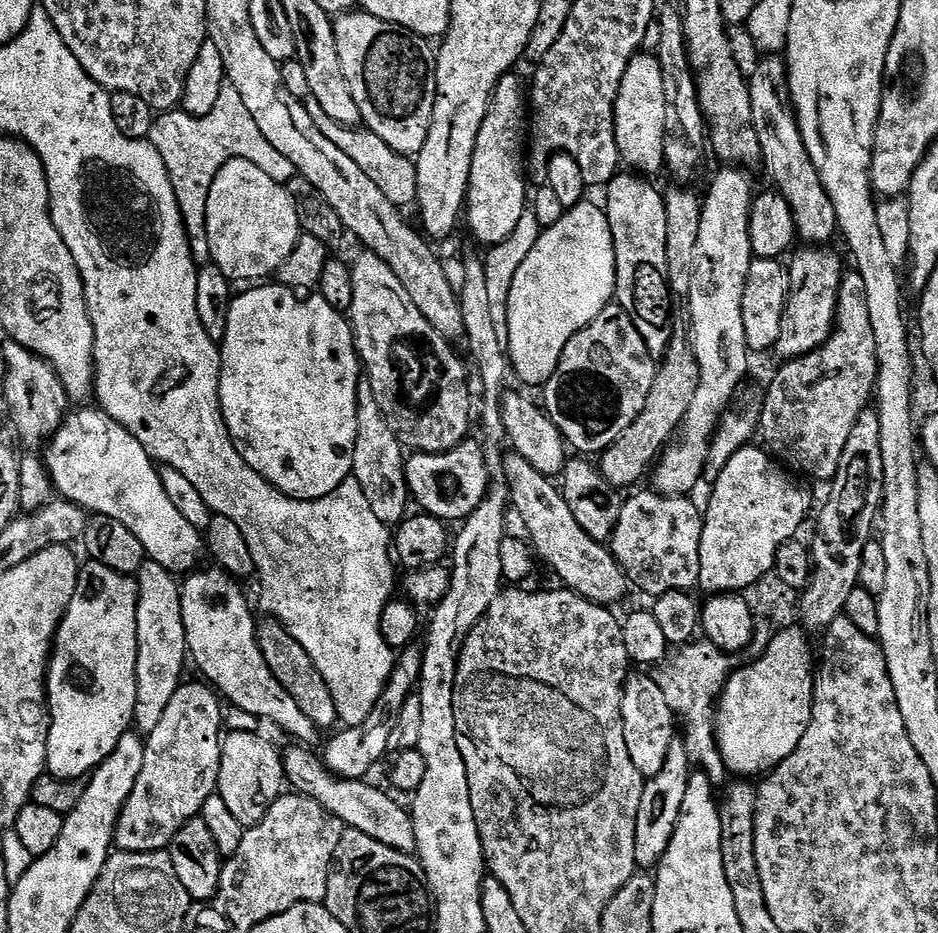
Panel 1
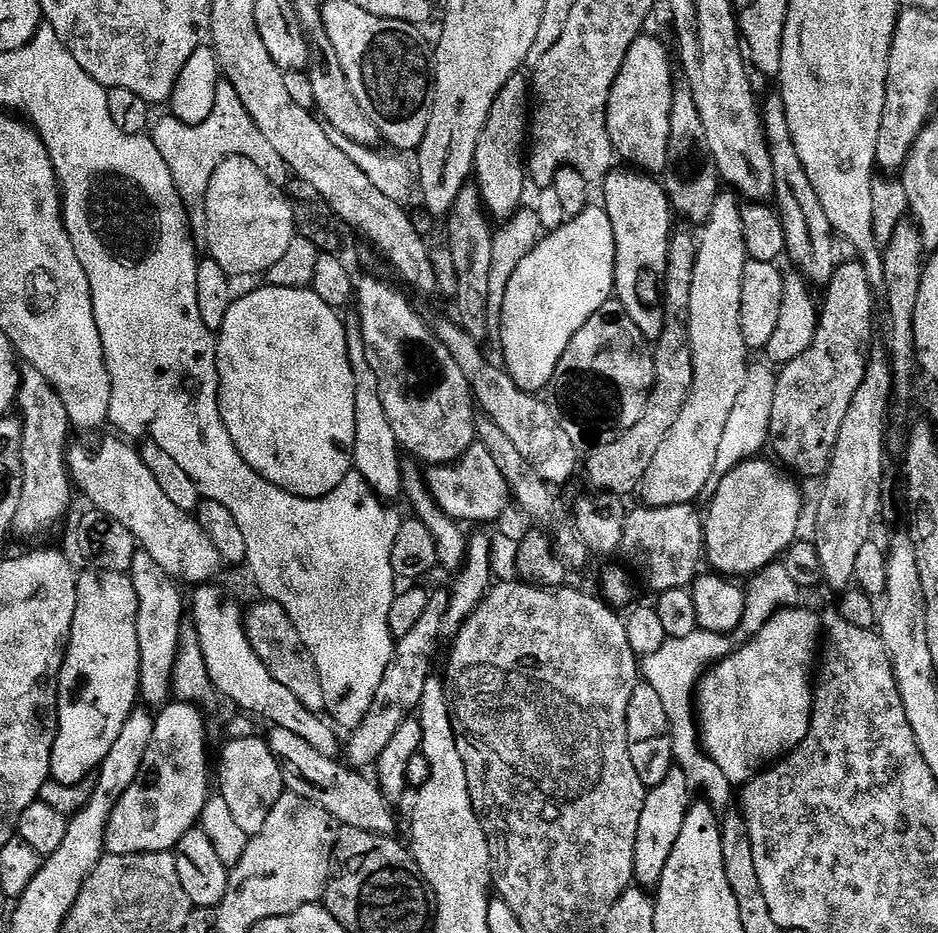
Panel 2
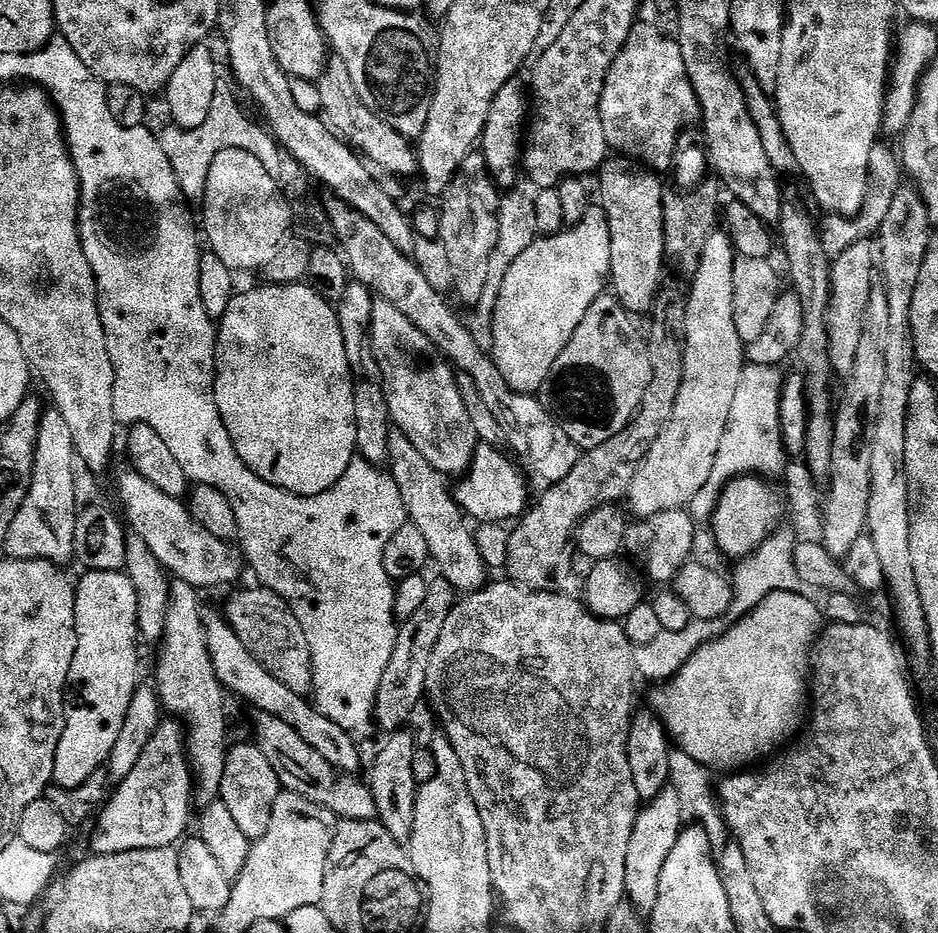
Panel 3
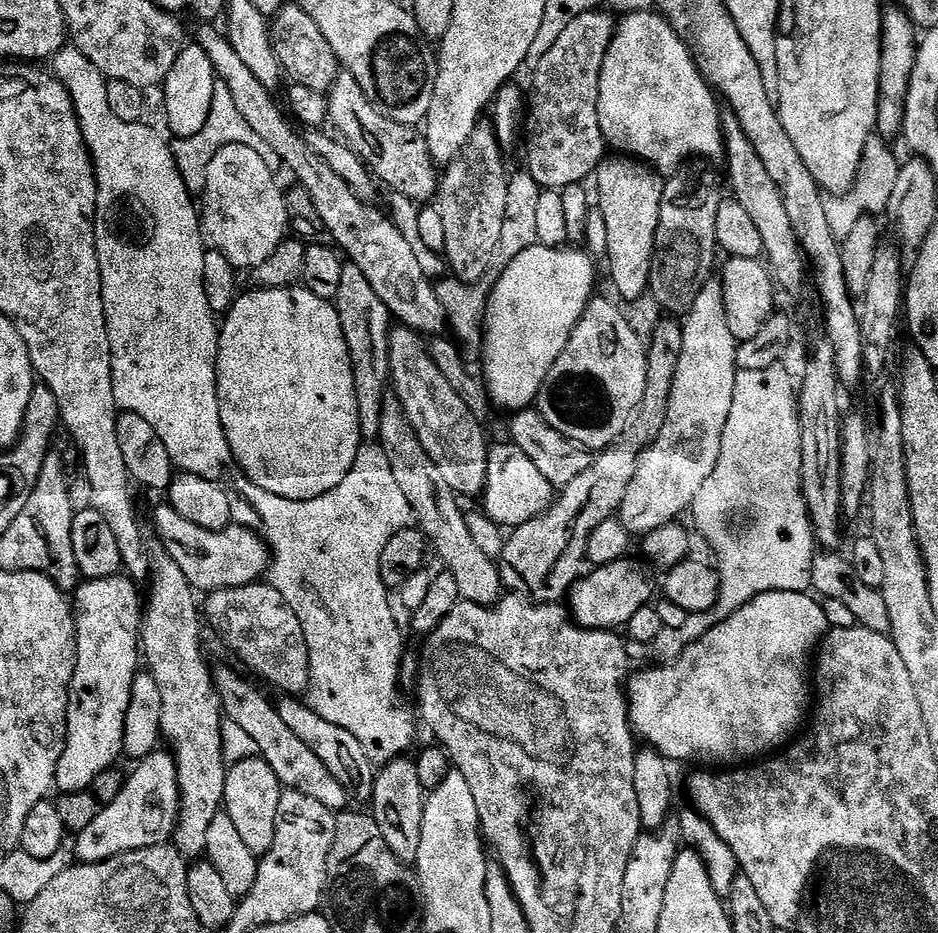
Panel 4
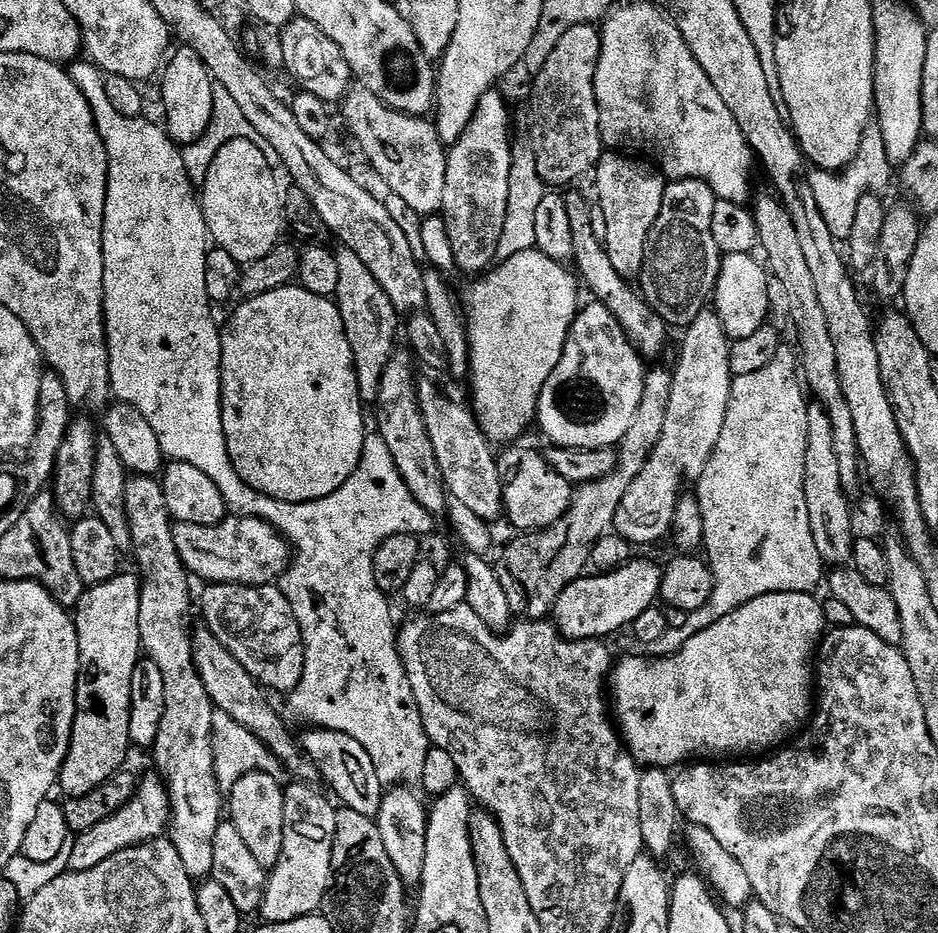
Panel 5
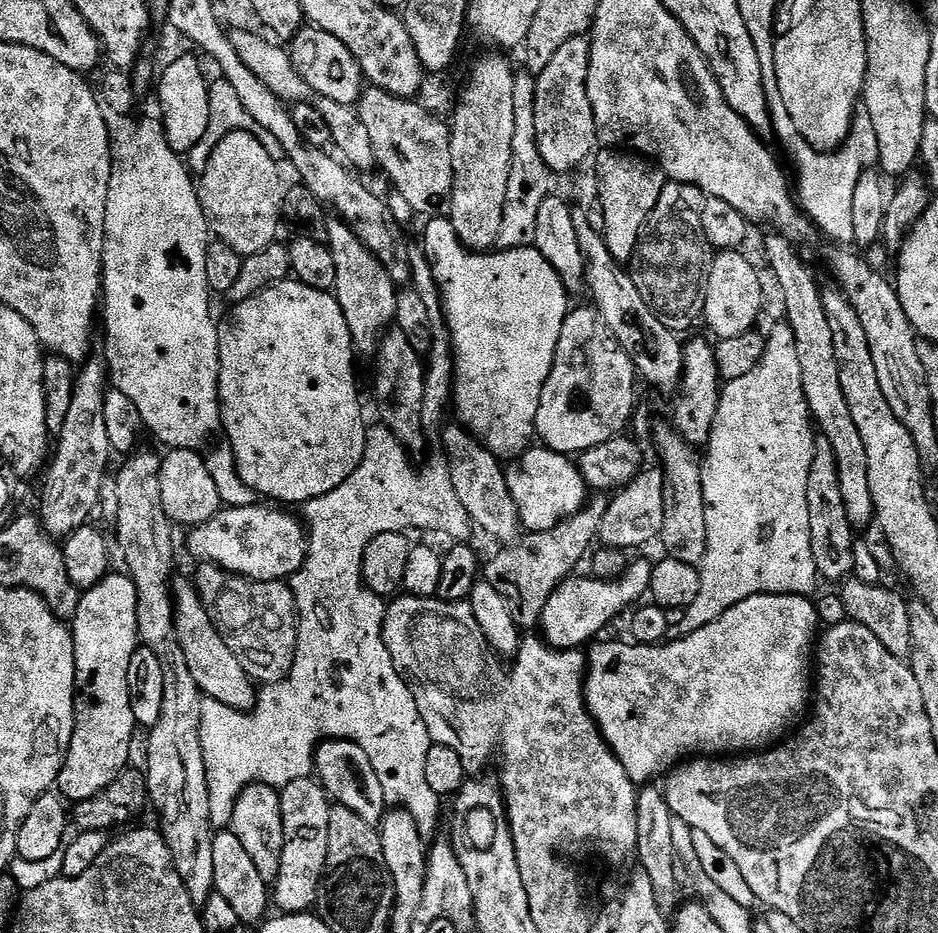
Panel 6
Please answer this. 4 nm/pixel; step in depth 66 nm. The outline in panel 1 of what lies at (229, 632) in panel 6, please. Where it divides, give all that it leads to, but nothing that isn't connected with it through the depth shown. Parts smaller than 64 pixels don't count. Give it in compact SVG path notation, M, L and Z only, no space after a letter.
M271 618L259 621L256 637L262 650L262 658L266 658L266 666L270 666L270 674L274 674L274 678L282 682L286 694L290 694L290 698L298 702L306 718L310 718L310 722L314 722L314 726L318 729L327 730L332 727L335 729L338 717L334 706L334 694L330 694L330 686L326 686L326 678L318 674L318 666L314 666L310 654L306 654L306 650L302 650L302 645L294 638L290 638L287 630L277 620Z

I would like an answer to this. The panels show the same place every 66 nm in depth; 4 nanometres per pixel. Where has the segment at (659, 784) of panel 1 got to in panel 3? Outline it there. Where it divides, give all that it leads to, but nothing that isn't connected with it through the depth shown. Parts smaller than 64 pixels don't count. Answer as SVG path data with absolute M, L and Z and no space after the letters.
M671 786L664 788L658 798L641 807L634 822L634 834L630 834L630 847L626 850L624 887L627 903L639 913L651 914L654 910L654 902L658 902L658 881L662 879L662 866L666 866L666 858L670 858L670 850L674 850L685 827L682 805L678 802L678 790Z

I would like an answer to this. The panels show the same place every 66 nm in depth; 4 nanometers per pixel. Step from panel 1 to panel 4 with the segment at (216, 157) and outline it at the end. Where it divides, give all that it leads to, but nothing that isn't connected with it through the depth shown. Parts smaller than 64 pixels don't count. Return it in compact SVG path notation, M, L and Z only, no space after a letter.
M217 82L214 86L214 102L210 106L210 118L206 118L206 126L202 126L202 130L198 130L198 134L194 134L190 138L185 140L176 138L171 141L174 162L182 174L182 182L186 182L189 192L203 193L206 186L206 170L210 166L214 154L218 154L218 150L222 150L222 146L231 144L250 146L254 150L258 150L258 154L262 154L262 162L266 162L266 166L270 166L273 170L281 167L278 154L274 154L272 147L246 123L246 118L242 118L238 106L234 106L230 86Z

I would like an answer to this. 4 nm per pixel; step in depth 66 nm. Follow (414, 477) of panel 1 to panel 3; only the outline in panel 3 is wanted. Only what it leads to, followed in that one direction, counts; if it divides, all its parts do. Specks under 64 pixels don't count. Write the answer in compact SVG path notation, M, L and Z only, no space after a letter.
M477 443L472 465L457 483L461 484L454 488L456 503L460 505L465 517L474 518L480 524L507 525L508 520L519 521L530 504L528 484L520 473L521 465L511 455L503 456L500 451L497 445Z

